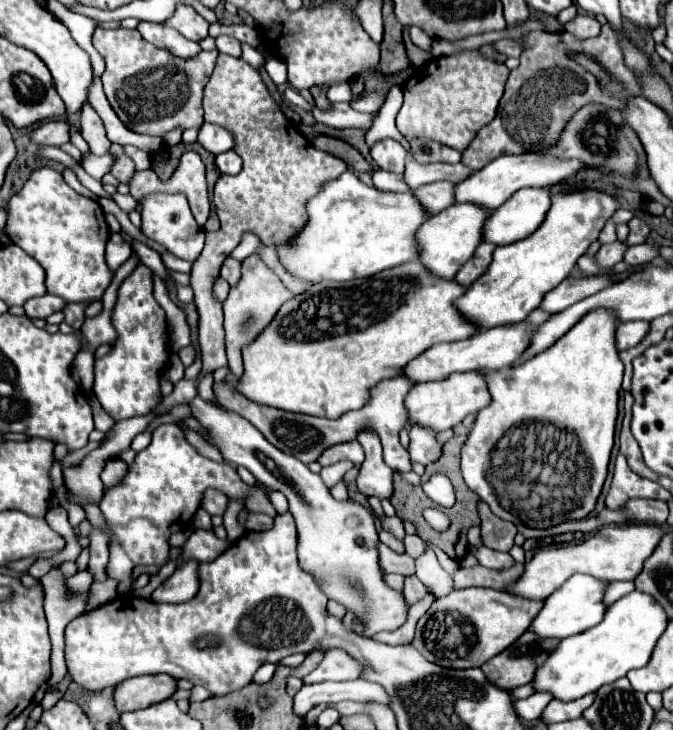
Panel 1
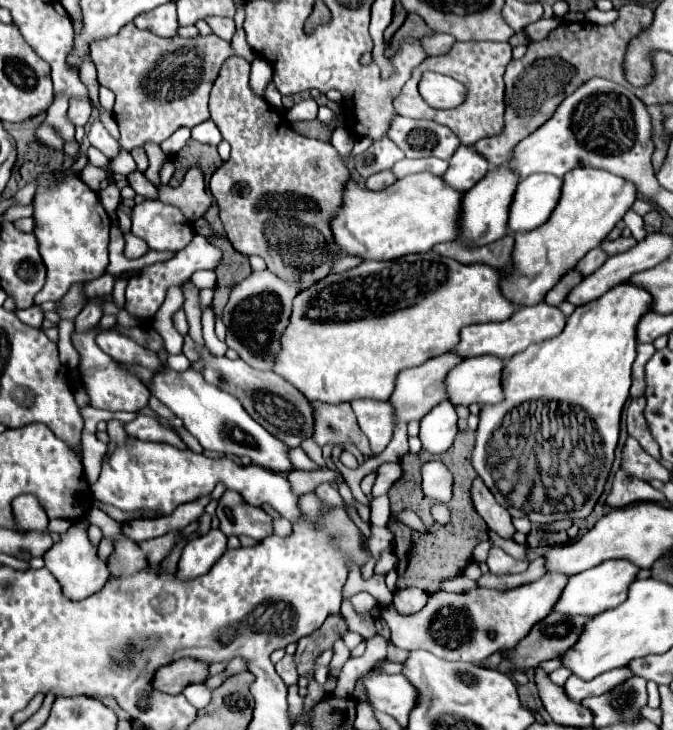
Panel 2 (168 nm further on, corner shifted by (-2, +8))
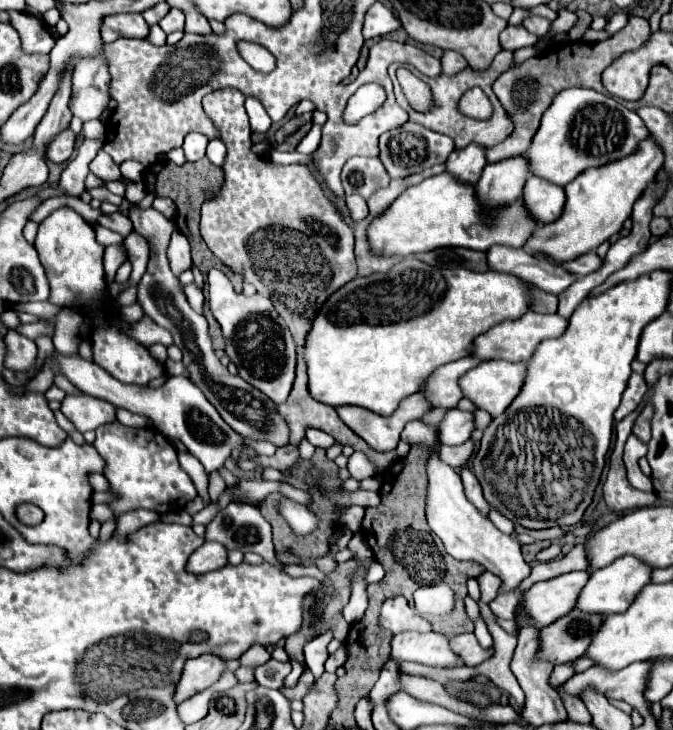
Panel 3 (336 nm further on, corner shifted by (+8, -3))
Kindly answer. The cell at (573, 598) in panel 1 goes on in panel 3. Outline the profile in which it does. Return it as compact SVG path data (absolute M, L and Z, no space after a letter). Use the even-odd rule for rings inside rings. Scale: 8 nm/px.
M622 556L622 560L612 562L606 568L594 570L588 584L584 586L576 608L582 608L582 612L598 612L598 614L616 614L616 612L626 612L628 606L634 602L638 592L650 584L650 574L652 568L642 562L636 556Z

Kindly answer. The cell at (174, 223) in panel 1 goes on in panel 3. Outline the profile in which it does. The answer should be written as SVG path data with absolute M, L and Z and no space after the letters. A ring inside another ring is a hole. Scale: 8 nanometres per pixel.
M114 212L114 214L102 214L98 218L98 224L104 226L104 228L110 228L122 236L128 236L132 232L132 224L130 224L130 218L122 212Z

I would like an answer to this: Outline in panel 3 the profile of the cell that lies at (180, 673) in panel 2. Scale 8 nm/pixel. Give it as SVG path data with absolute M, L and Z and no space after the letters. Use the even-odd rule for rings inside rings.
M204 654L204 656L198 656L198 658L186 662L174 700L178 700L178 704L180 704L180 702L192 698L194 694L210 688L214 682L218 682L218 678L222 676L224 670L226 670L226 662L214 654Z

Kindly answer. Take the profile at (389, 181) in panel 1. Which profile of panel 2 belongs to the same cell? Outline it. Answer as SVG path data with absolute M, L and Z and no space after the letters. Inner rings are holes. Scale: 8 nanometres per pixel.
M388 169L388 171L380 171L380 173L370 175L370 177L366 179L366 187L368 187L368 189L376 189L376 191L380 191L380 189L392 185L394 181L396 181L396 177L394 177L394 173Z

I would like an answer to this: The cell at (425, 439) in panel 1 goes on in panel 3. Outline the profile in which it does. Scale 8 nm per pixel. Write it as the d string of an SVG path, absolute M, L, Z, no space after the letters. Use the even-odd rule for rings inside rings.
M452 408L438 426L442 444L464 444L474 430L474 414Z

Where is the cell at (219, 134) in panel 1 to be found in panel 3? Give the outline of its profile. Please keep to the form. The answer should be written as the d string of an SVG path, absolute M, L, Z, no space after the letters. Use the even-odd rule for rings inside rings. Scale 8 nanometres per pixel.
M198 132L186 134L184 144L182 144L184 154L186 154L186 160L188 160L188 162L200 160L200 158L204 156L204 152L206 152L206 146L208 146L208 138L206 138L206 136L202 136L202 134L198 134Z

